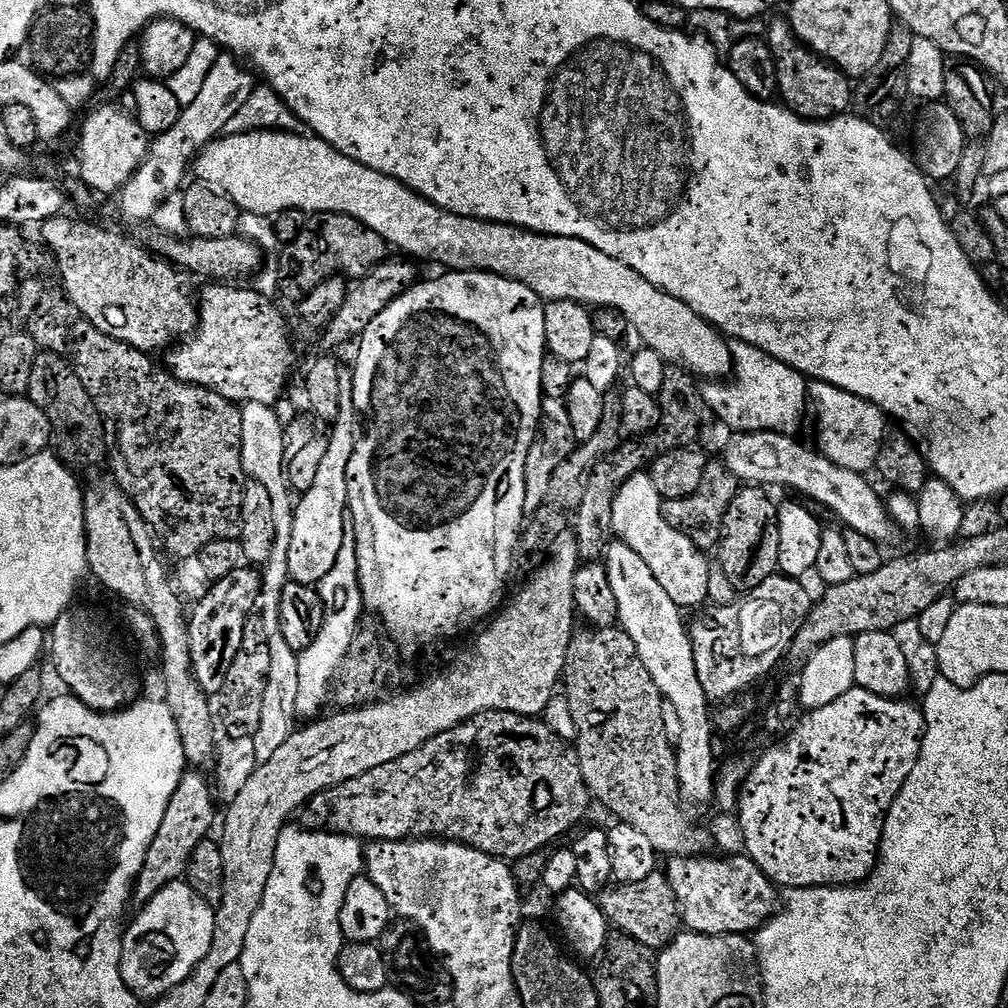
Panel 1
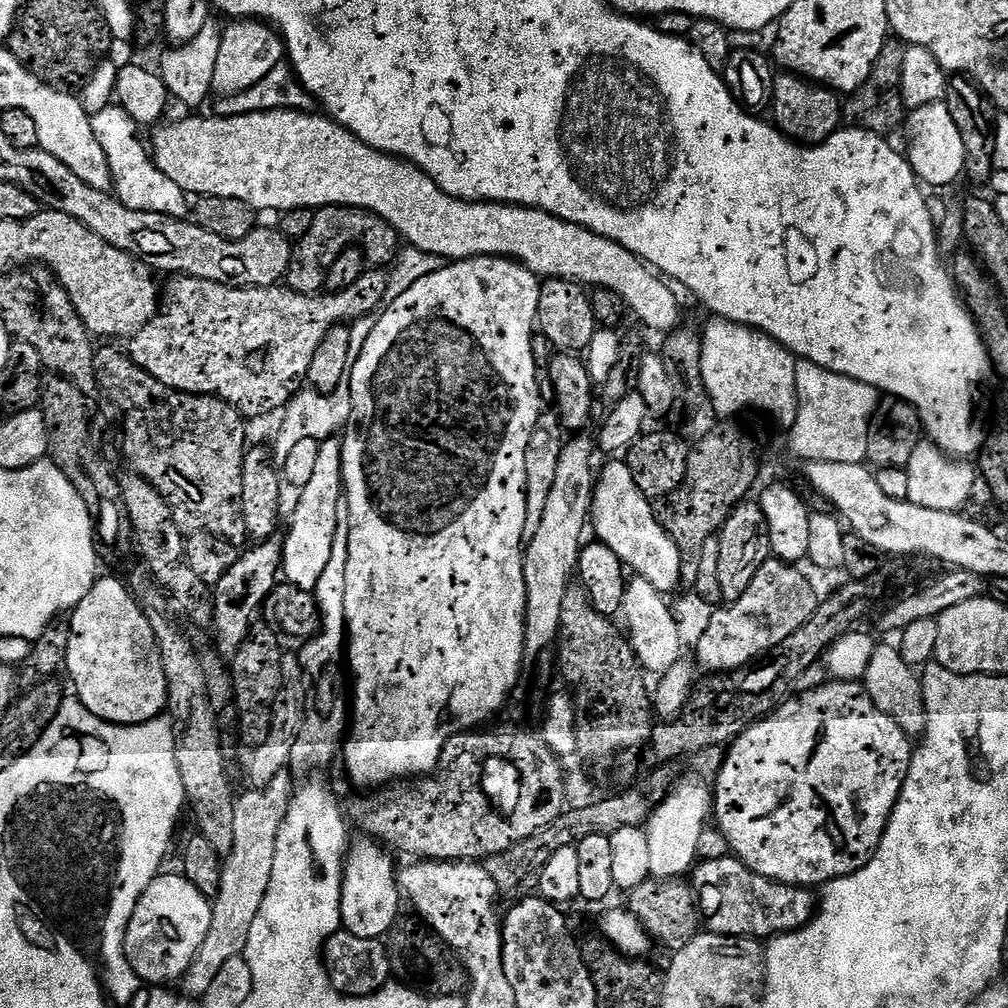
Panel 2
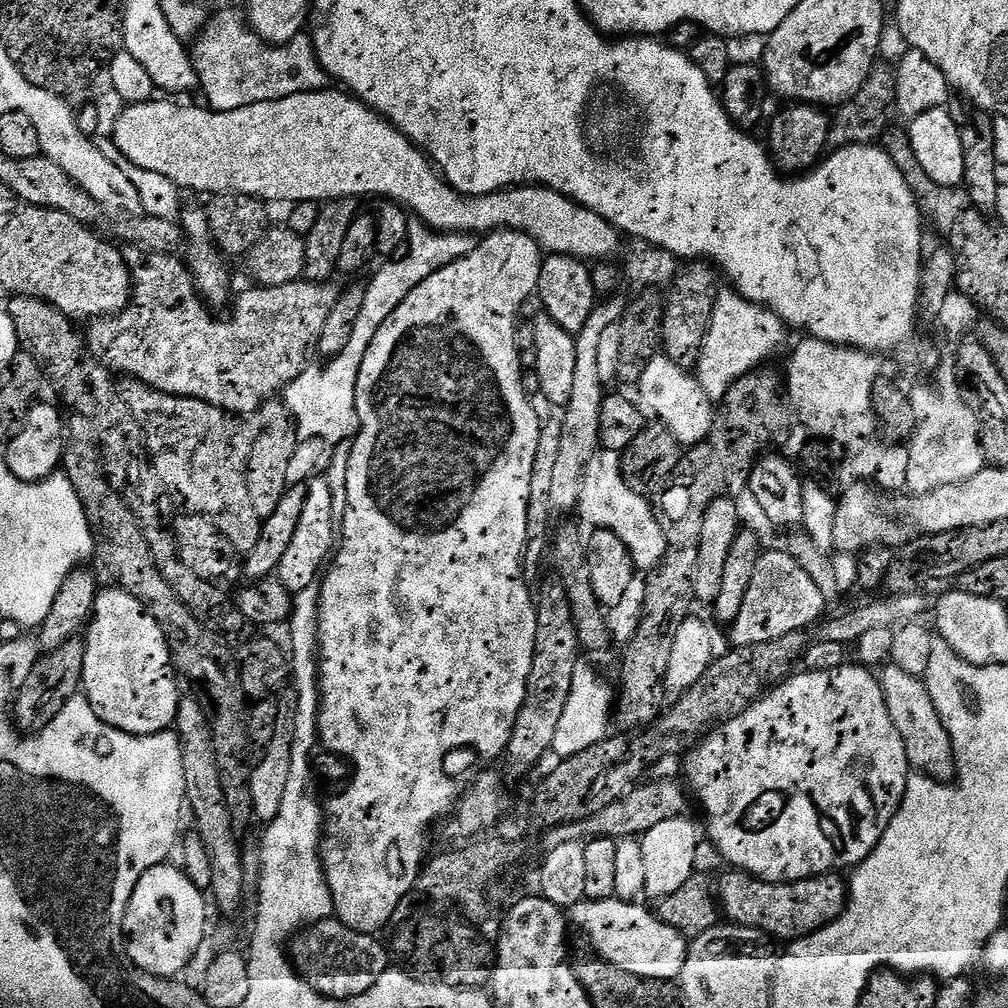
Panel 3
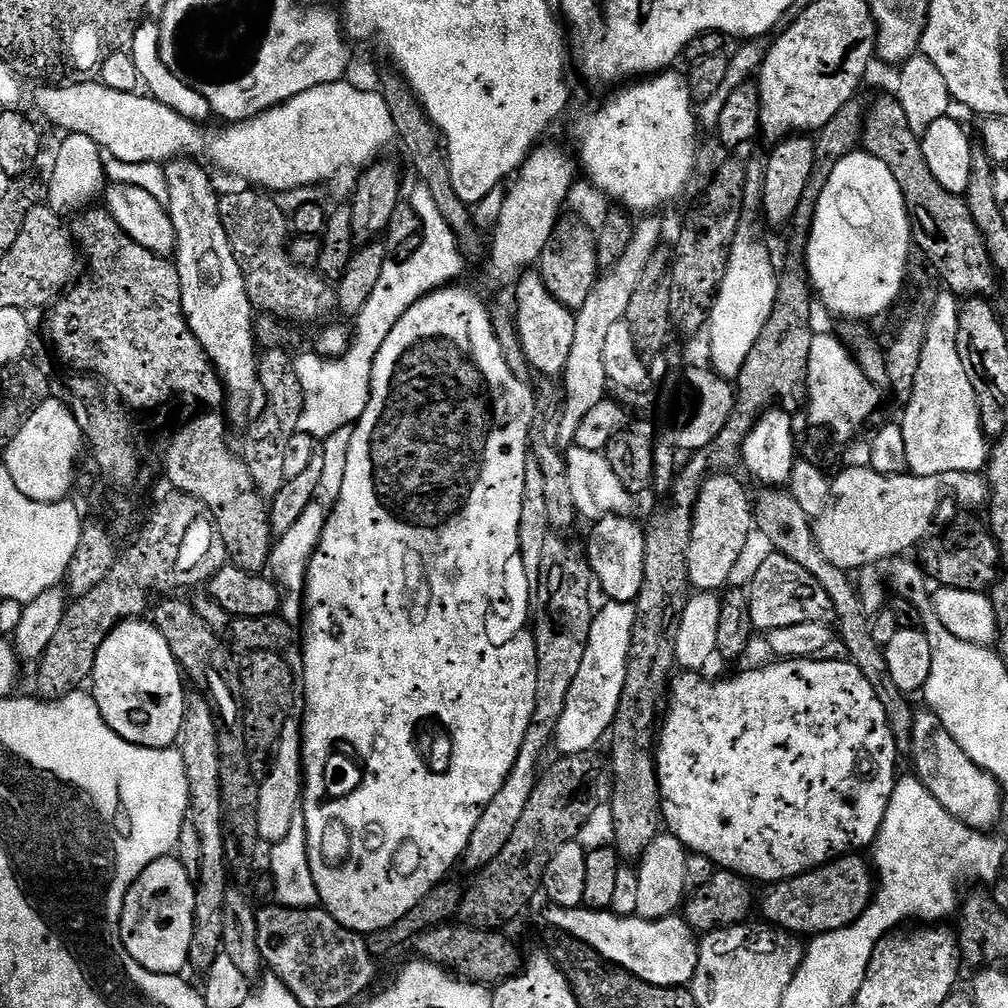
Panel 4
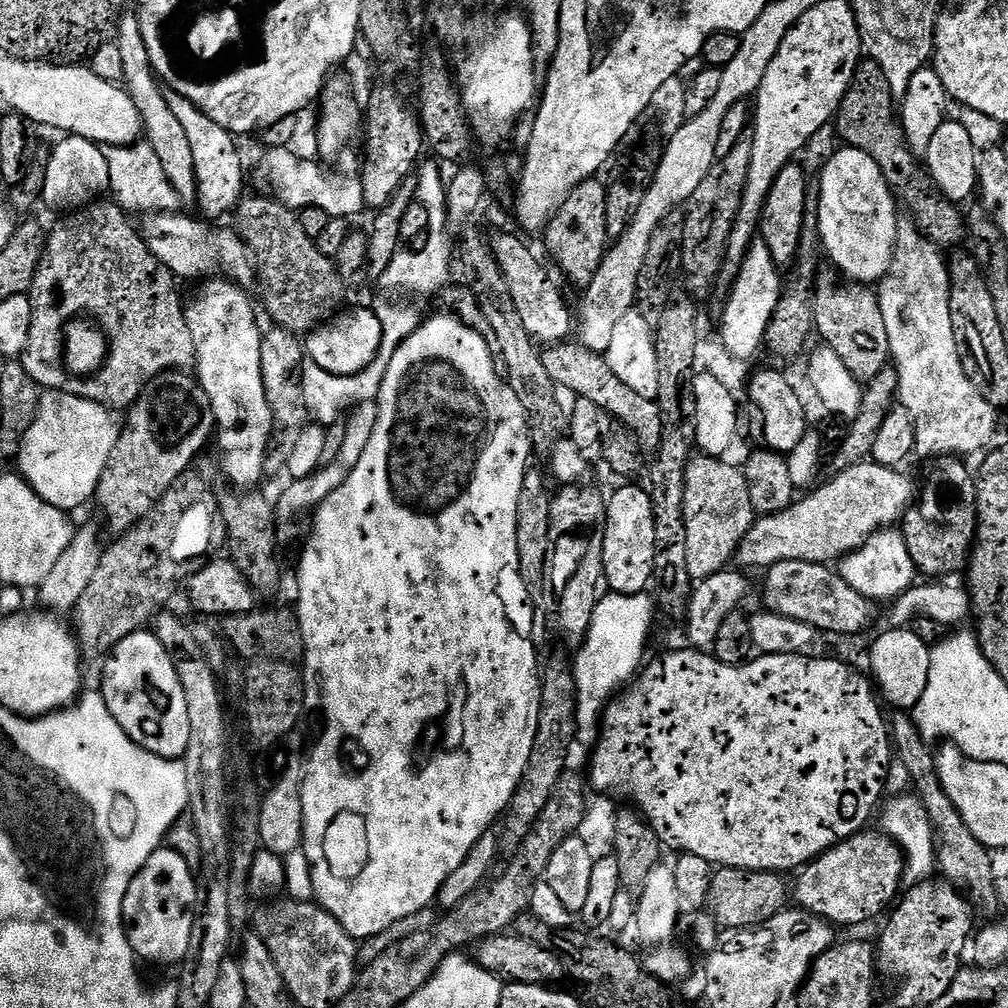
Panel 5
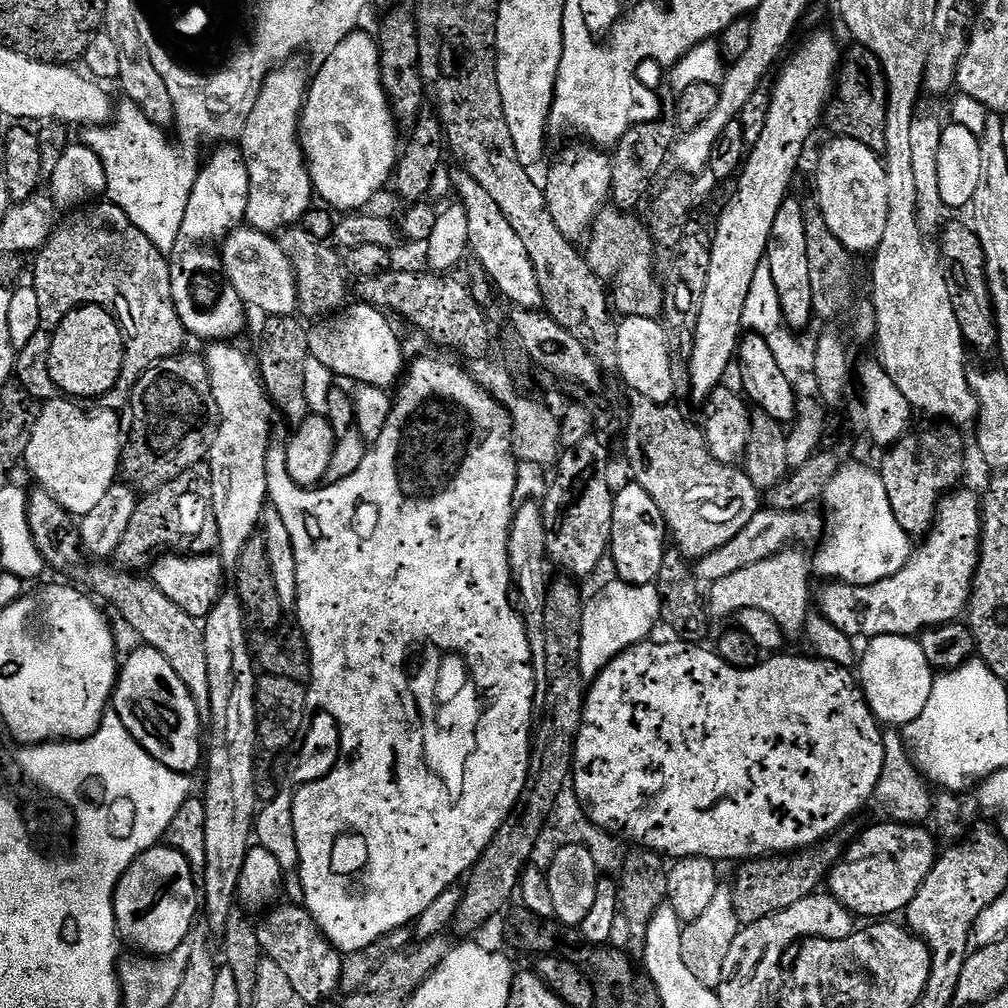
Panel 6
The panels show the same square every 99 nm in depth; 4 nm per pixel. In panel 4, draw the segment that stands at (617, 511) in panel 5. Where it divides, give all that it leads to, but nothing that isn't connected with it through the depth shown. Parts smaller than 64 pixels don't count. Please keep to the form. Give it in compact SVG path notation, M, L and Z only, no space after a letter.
M628 514L603 516L591 525L592 533L588 536L586 557L592 568L595 583L608 595L609 601L618 604L631 604L642 590L642 578L646 566L646 542L644 541L645 529L640 528L632 521Z

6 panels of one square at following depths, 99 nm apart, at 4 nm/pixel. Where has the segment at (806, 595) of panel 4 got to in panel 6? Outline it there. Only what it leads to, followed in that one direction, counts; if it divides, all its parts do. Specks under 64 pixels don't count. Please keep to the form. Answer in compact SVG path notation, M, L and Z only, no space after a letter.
M953 490L940 500L940 505L936 508L936 518L932 522L932 528L928 531L928 535L923 537L924 544L913 551L912 556L906 562L906 566L902 570L898 570L898 574L894 574L885 580L879 580L873 584L841 584L839 582L825 583L825 588L818 592L818 604L820 600L820 608L818 608L819 615L826 617L831 624L838 630L842 630L842 634L859 638L864 635L864 638L871 638L874 636L910 636L913 638L919 637L920 633L927 630L927 628L939 628L941 624L951 624L959 621L965 615L968 600L972 596L972 579L976 573L980 558L980 534L983 530L983 522L981 520L981 497L972 492L960 492L961 490Z

